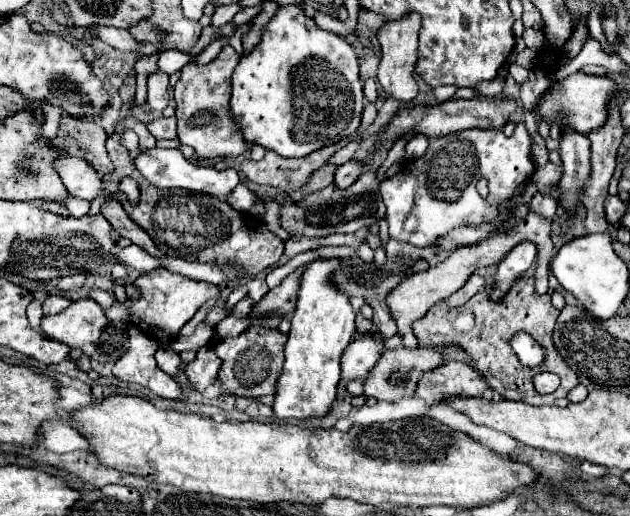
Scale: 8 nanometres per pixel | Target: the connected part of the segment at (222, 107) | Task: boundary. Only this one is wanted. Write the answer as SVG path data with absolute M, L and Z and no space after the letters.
M227 45L215 61L209 65L185 65L181 69L181 79L175 85L175 103L177 103L177 141L189 145L203 159L213 157L239 157L245 153L245 141L241 139L239 127L231 121L229 115L229 97L231 97L231 75L239 63L239 55Z

